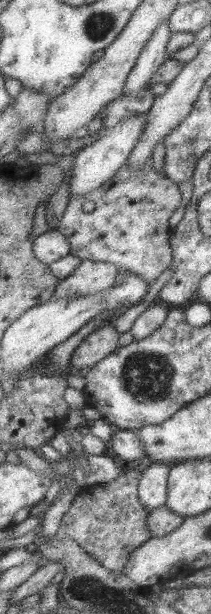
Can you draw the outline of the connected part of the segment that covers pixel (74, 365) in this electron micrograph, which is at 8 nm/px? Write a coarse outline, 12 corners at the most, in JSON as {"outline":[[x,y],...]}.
{"outline":[[113,321],[77,348],[73,369],[94,368],[118,346]]}

